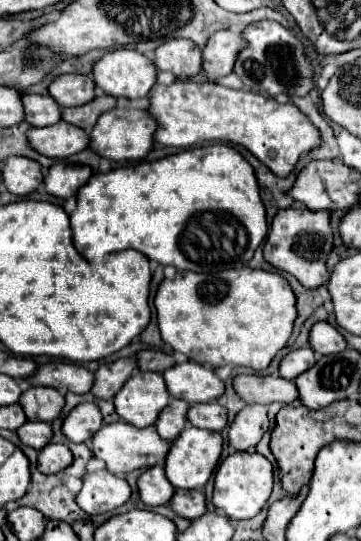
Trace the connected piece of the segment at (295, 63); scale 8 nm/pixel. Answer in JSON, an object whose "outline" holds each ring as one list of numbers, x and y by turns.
{"outline":[[257,21,257,23,249,23,243,31,241,31,243,39,245,39,245,49,237,55,235,67,233,71,241,77,245,89,251,91,267,91,267,95,309,95,313,89,313,69,303,53,303,43,299,43,299,39,285,29,283,25,275,23,275,21]]}

